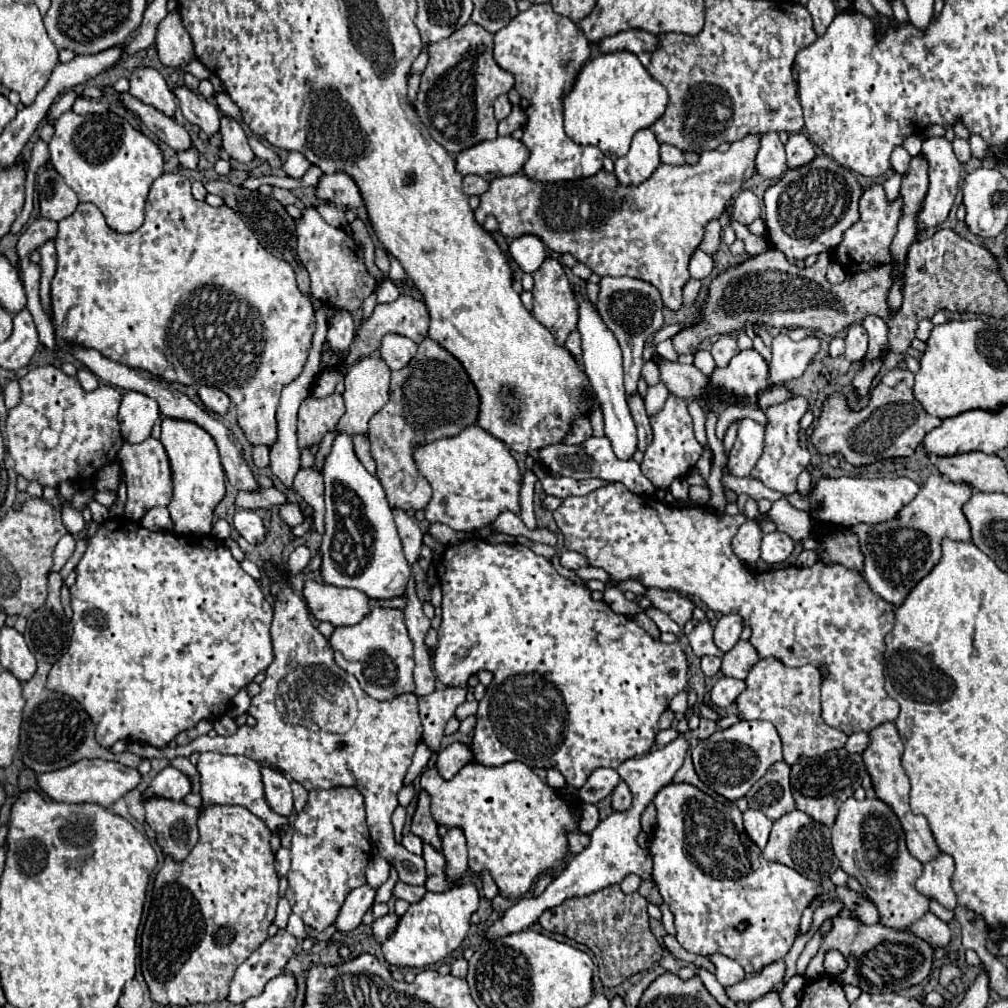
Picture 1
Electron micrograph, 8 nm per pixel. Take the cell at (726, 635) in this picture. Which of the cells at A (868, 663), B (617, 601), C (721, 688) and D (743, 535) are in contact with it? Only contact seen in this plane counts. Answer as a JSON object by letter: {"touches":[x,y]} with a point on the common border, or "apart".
{"A":{"touches":[738,615]},"B":"apart","C":"apart","D":"apart"}

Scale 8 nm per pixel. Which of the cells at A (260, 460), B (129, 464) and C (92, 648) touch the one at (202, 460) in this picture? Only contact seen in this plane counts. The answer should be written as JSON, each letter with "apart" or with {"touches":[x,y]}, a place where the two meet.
{"A":"apart","B":{"touches":[169,468]},"C":{"touches":[190,534]}}

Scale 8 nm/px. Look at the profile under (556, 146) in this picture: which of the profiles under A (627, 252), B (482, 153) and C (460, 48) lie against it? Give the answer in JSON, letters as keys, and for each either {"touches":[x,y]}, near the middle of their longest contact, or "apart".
{"A":{"touches":[558,181]},"B":{"touches":[528,153]},"C":{"touches":[498,64]}}

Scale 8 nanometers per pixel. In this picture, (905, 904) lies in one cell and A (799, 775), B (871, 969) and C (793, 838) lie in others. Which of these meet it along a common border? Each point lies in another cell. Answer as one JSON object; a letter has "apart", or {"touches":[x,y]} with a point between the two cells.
{"A":{"touches":[838,810]},"B":{"touches":[893,927]},"C":{"touches":[833,847]}}

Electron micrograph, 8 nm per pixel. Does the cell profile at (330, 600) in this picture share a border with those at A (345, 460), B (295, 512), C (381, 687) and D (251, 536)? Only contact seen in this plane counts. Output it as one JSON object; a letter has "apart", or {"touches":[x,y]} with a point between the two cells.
{"A":{"touches":[347,587]},"B":"apart","C":{"touches":[355,623]},"D":"apart"}

